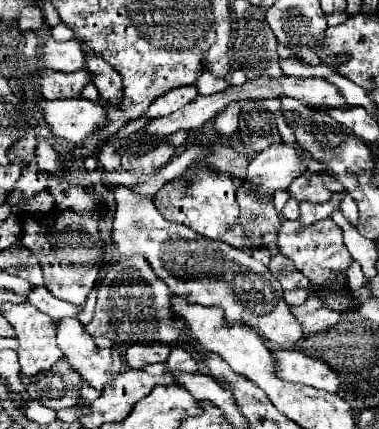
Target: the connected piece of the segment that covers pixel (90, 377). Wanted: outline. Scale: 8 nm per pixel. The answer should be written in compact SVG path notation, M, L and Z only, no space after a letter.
M78 319L56 321L56 339L64 353L64 361L68 361L70 367L74 367L74 371L78 371L80 377L98 391L102 391L104 385L110 383L110 379L114 379L114 375L122 371L122 355L114 347L112 349L96 347L94 337L86 331L86 327Z

